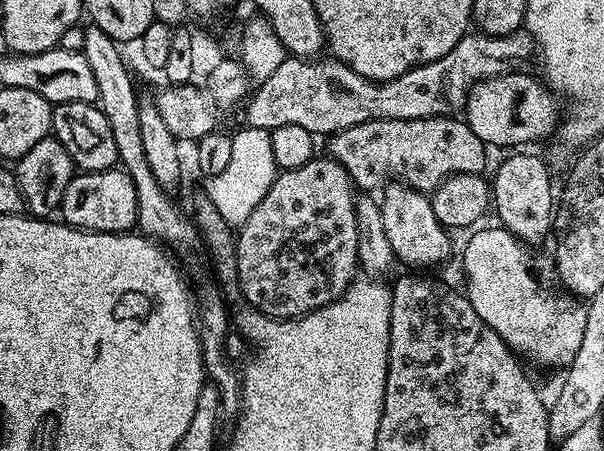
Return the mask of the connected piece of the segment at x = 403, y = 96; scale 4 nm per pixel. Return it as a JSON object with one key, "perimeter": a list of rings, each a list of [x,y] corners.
{"perimeter":[[[473,30],[466,34],[451,51],[447,54],[443,54],[443,58],[439,58],[435,62],[427,62],[426,64],[415,66],[394,80],[382,80],[380,82],[363,78],[363,74],[355,74],[355,70],[351,70],[344,62],[336,58],[321,60],[322,58],[302,58],[300,56],[286,55],[285,60],[283,62],[279,62],[279,66],[275,70],[275,74],[271,74],[271,78],[260,81],[260,83],[258,83],[256,88],[252,91],[251,97],[244,105],[244,108],[246,107],[244,123],[251,128],[263,128],[266,130],[272,130],[279,126],[303,126],[303,130],[313,133],[314,137],[328,138],[339,130],[347,130],[351,126],[359,126],[359,122],[367,122],[368,120],[410,120],[411,118],[431,118],[432,116],[448,116],[450,114],[457,114],[464,109],[465,99],[468,98],[469,91],[472,90],[479,81],[489,80],[492,76],[503,76],[506,72],[514,71],[514,69],[518,66],[524,65],[521,63],[523,63],[528,56],[532,57],[534,52],[535,45],[533,40],[529,37],[529,33],[524,30],[518,30],[511,34],[507,34],[506,36],[486,36],[484,32]]]}

